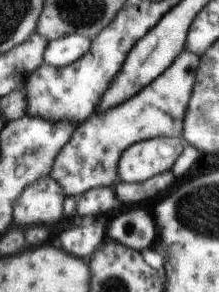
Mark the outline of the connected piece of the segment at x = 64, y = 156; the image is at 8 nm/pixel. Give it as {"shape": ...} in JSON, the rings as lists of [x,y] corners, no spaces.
{"shape":[[[182,50],[180,56],[148,86],[126,102],[98,114],[77,125],[72,138],[58,152],[50,178],[56,180],[65,197],[80,198],[90,189],[114,188],[120,182],[118,163],[122,152],[132,144],[154,137],[181,137],[183,120],[196,84],[199,56]]]}

